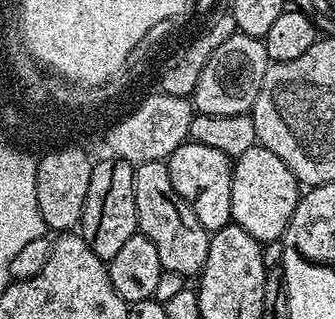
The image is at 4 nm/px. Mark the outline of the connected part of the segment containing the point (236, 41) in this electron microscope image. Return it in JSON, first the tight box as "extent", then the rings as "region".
{"extent":[192,33,271,116],"region":[[[234,33],[208,56],[208,64],[204,64],[204,72],[200,72],[200,80],[192,95],[195,111],[212,116],[236,116],[250,114],[256,104],[256,96],[260,96],[260,84],[264,84],[264,72],[270,67],[271,60],[266,51],[265,41],[247,34]]]}

